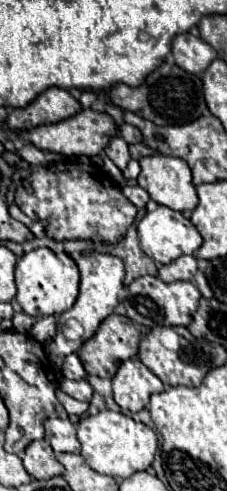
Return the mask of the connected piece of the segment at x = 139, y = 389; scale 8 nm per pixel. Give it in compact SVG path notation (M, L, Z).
M138 358L126 360L112 378L114 400L124 412L140 412L148 406L148 398L154 392L162 392L162 380L152 374Z

